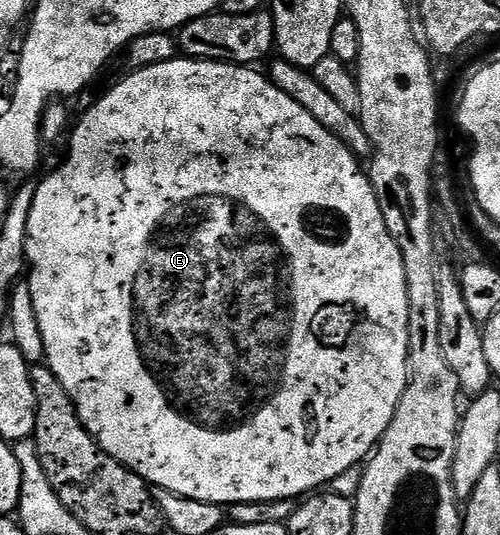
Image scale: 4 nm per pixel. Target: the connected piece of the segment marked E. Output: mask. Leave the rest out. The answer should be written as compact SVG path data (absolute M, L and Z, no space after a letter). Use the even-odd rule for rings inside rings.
M179 57L172 61L164 61L164 65L152 65L142 67L139 71L129 72L95 107L86 111L86 116L73 128L70 139L70 152L66 160L47 177L38 183L38 192L32 201L32 213L28 217L28 237L26 238L26 261L28 264L28 282L32 293L32 305L36 305L36 321L40 321L40 337L44 337L44 360L45 366L56 373L60 385L68 393L78 409L80 421L89 429L98 446L106 454L120 461L130 471L134 471L141 479L146 480L151 488L163 487L180 497L192 497L196 501L208 501L233 505L236 503L259 503L260 501L280 501L281 499L297 500L307 493L317 492L325 488L344 469L352 469L359 466L378 446L384 437L388 425L392 425L392 417L400 405L400 397L404 393L406 383L410 379L410 346L408 345L408 281L404 269L404 257L398 240L392 237L388 225L382 216L382 210L378 204L378 195L370 184L370 176L360 164L359 156L353 155L340 140L304 105L296 105L288 93L284 93L265 74L262 75L250 65L237 63L216 63L212 59L191 59ZM310 203L322 207L338 207L342 215L350 219L350 239L346 247L322 247L322 243L314 243L302 231L300 217L305 207Z

